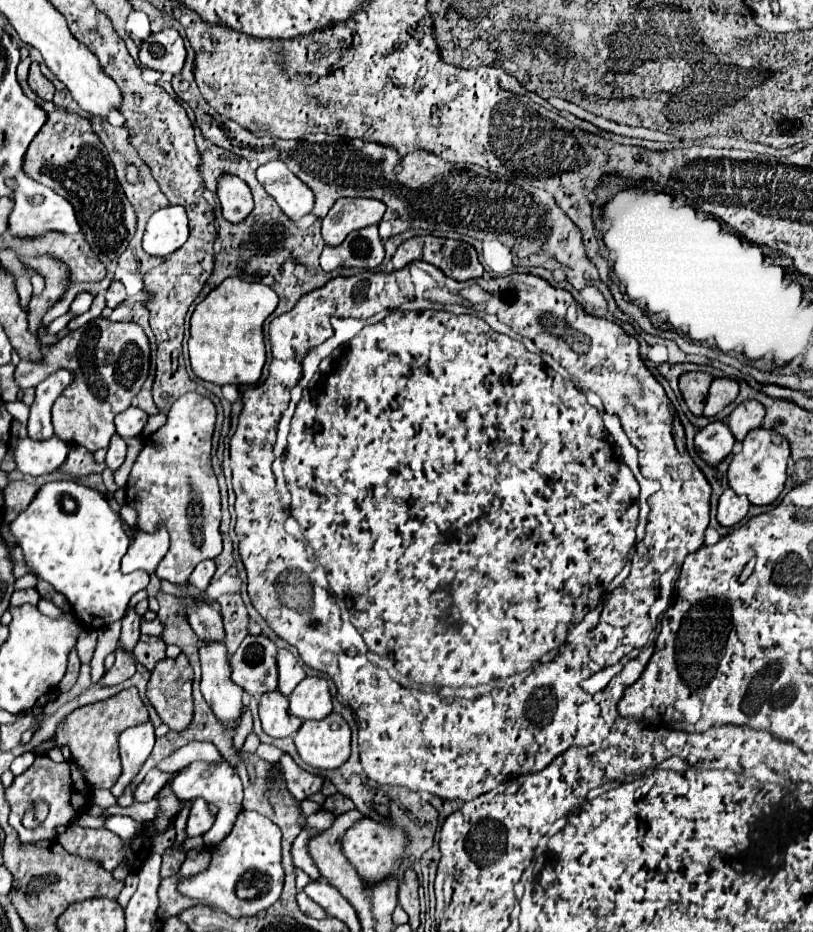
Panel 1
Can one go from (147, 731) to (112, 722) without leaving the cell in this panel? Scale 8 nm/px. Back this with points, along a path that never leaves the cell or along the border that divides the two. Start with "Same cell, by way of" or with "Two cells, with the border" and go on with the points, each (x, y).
Two cells, with the border (111, 790), (121, 775), (120, 735), (126, 729), (136, 725), (143, 725), (150, 720)

